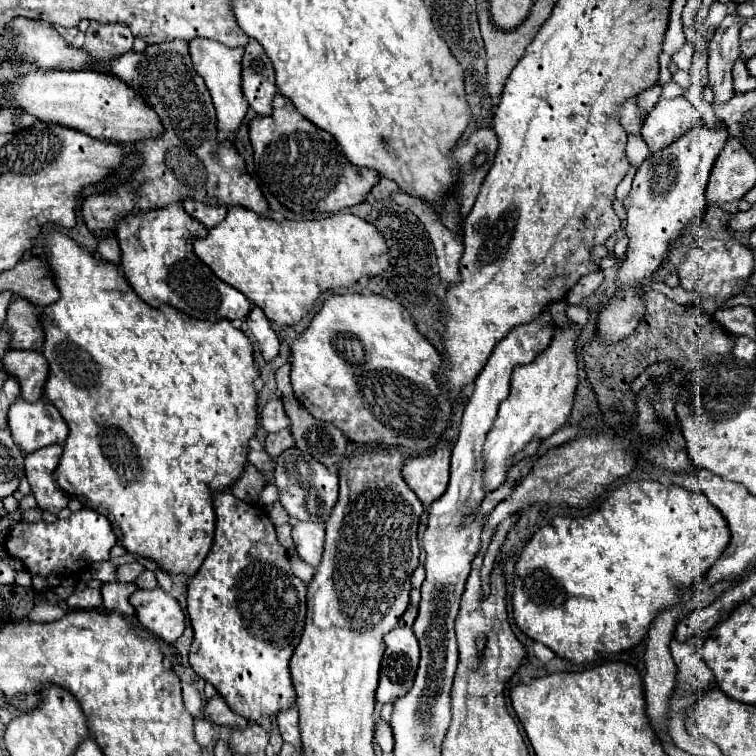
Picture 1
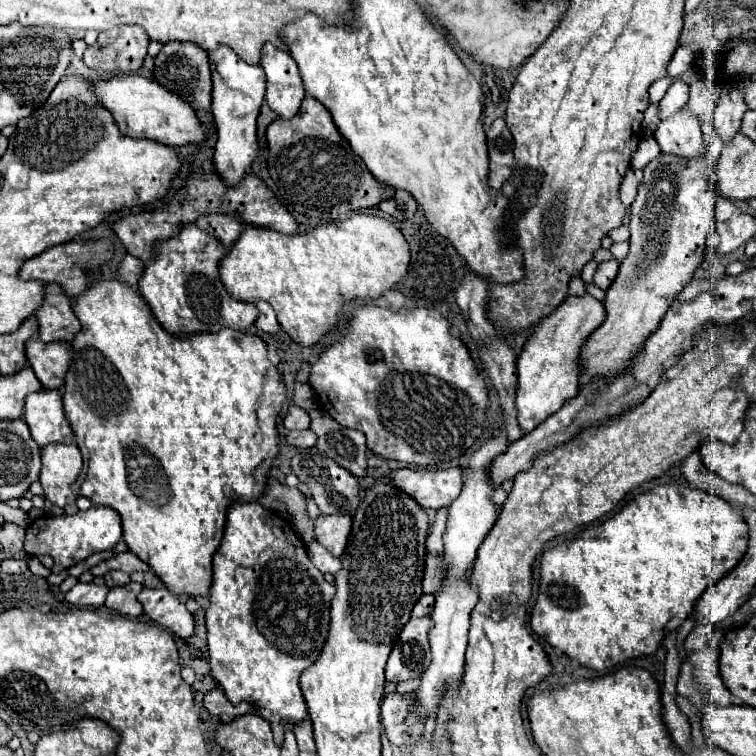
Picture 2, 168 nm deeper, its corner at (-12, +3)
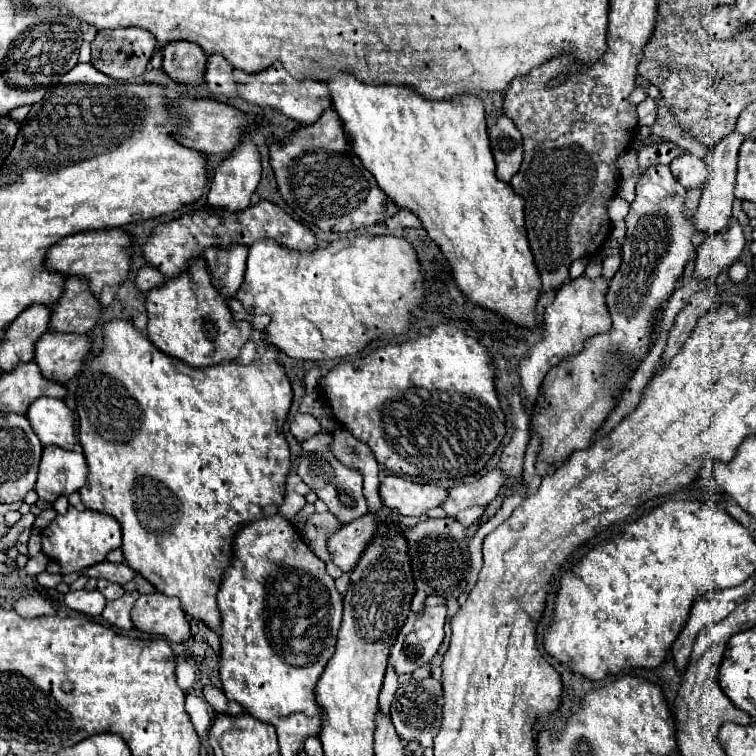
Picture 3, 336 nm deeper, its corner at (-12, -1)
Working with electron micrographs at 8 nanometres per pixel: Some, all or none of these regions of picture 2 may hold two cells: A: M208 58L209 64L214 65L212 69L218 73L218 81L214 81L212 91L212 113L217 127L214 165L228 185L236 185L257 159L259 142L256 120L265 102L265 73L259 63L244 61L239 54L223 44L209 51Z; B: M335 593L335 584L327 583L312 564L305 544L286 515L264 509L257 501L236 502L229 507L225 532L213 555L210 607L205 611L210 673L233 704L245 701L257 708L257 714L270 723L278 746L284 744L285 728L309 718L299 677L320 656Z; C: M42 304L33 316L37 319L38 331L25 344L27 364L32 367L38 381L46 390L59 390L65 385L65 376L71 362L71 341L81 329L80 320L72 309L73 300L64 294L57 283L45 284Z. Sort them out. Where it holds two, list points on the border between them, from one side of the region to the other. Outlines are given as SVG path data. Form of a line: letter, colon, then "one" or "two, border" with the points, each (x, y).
A: one
B: one
C: two, border (36, 336), (44, 341), (63, 339), (70, 342)

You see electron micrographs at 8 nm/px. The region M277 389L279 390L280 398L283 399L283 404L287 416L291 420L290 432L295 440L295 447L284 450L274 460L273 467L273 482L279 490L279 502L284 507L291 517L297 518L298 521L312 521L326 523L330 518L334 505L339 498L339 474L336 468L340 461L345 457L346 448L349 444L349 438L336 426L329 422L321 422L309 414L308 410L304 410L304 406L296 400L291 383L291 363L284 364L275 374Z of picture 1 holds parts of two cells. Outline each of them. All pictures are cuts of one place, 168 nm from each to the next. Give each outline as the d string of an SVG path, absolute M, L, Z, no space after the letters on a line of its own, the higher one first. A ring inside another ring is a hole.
M291 363L284 364L275 374L277 389L279 390L280 398L283 399L283 404L287 416L291 420L290 432L295 440L295 448L301 452L308 452L312 458L327 466L328 469L334 470L338 468L340 461L345 457L346 448L349 444L349 438L336 426L329 422L321 422L309 414L308 410L304 410L304 406L296 400L291 383Z
M293 447L275 458L272 477L279 490L279 502L291 517L298 521L327 522L339 498L339 474L336 469L328 469L308 452Z

